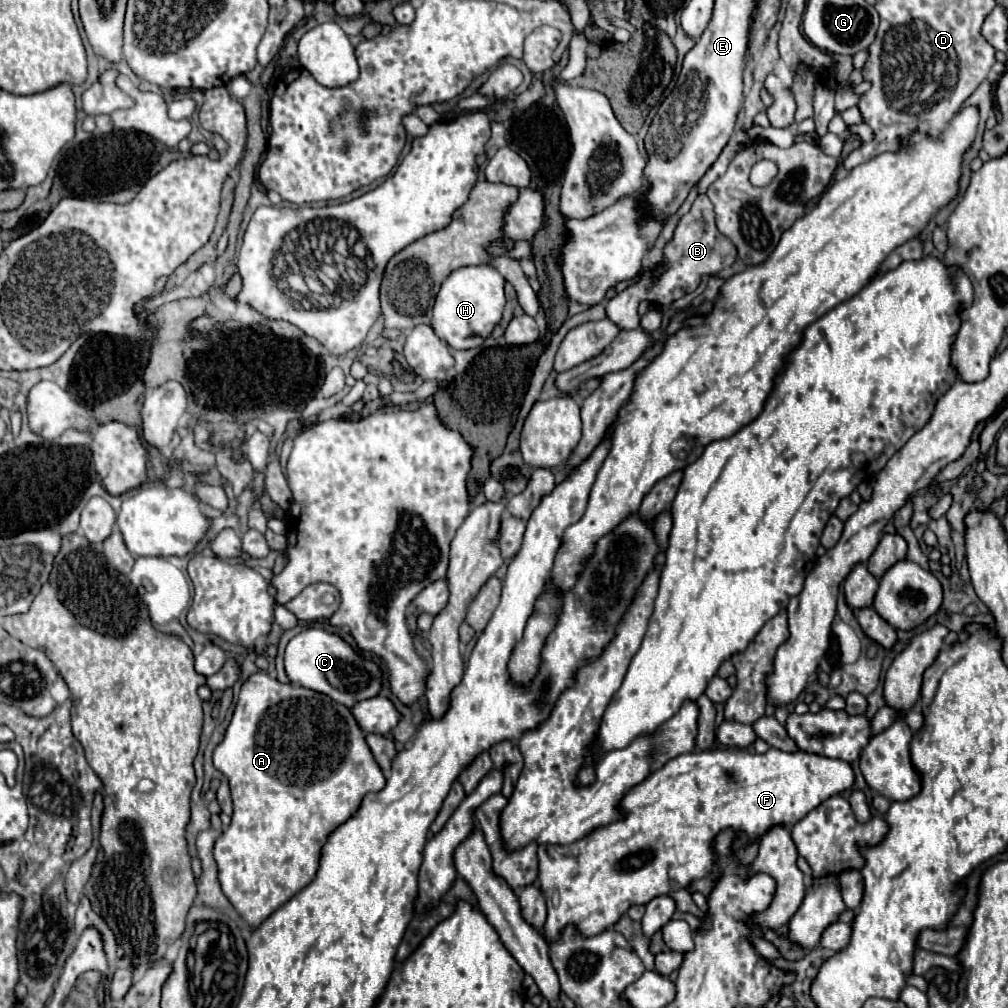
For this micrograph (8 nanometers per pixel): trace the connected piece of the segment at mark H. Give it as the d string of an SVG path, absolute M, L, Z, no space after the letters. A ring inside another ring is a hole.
M475 265L475 267L461 267L455 269L441 285L435 307L431 327L435 329L441 341L447 341L453 349L473 349L479 347L501 321L501 313L505 307L503 295L505 279L499 275L497 269L489 265Z

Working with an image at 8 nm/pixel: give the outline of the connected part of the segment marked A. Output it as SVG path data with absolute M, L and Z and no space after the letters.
M253 673L247 681L243 681L241 685L241 693L239 693L239 701L233 713L233 719L225 731L225 739L217 745L215 753L213 753L213 763L215 767L229 779L229 787L231 787L231 797L233 797L233 817L231 823L227 827L227 831L223 831L217 841L215 841L215 849L213 849L213 857L219 869L219 881L223 887L223 893L227 895L227 899L233 903L233 907L237 909L239 917L247 923L249 931L257 929L277 907L281 907L285 901L289 901L293 895L297 895L305 885L309 885L317 873L319 867L319 859L321 859L321 849L327 843L327 837L339 827L343 825L349 817L353 817L363 801L363 797L367 793L373 791L381 791L385 787L385 777L379 769L379 765L375 763L375 759L371 757L371 751L367 749L365 743L365 735L359 729L359 725L355 725L355 719L351 717L351 711L345 705L339 705L337 701L331 701L331 697L315 693L311 689L305 689L301 685L291 685L291 683L279 683L277 679L271 679L267 673Z

